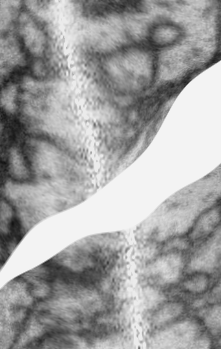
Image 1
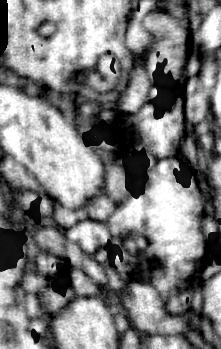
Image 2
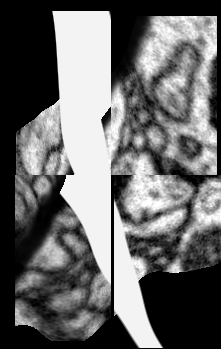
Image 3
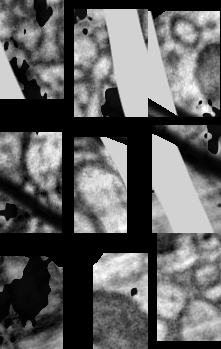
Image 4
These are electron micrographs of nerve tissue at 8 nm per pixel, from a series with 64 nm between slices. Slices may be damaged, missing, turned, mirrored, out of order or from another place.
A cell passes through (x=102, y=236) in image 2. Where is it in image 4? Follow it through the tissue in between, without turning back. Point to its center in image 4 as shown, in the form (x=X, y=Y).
(x=83, y=51)

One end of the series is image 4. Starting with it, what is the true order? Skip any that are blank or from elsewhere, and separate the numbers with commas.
4, 3, 1, 2

